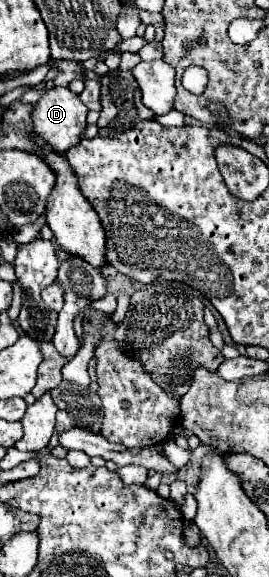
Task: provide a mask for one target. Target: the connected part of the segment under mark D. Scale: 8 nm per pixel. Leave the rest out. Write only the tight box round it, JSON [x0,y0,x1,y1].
[32,86,88,154]

